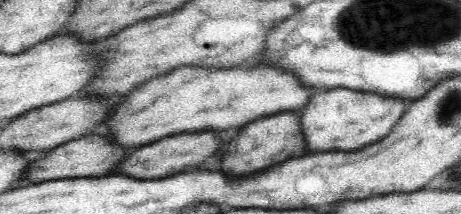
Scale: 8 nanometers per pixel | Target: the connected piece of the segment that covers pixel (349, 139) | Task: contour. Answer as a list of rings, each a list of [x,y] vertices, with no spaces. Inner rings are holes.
[[[348,88],[330,89],[325,93],[315,93],[309,104],[299,110],[301,115],[301,132],[305,133],[309,153],[311,151],[345,151],[359,150],[367,144],[373,144],[387,136],[398,120],[405,114],[405,102],[399,97],[381,96],[372,92],[351,90]]]

